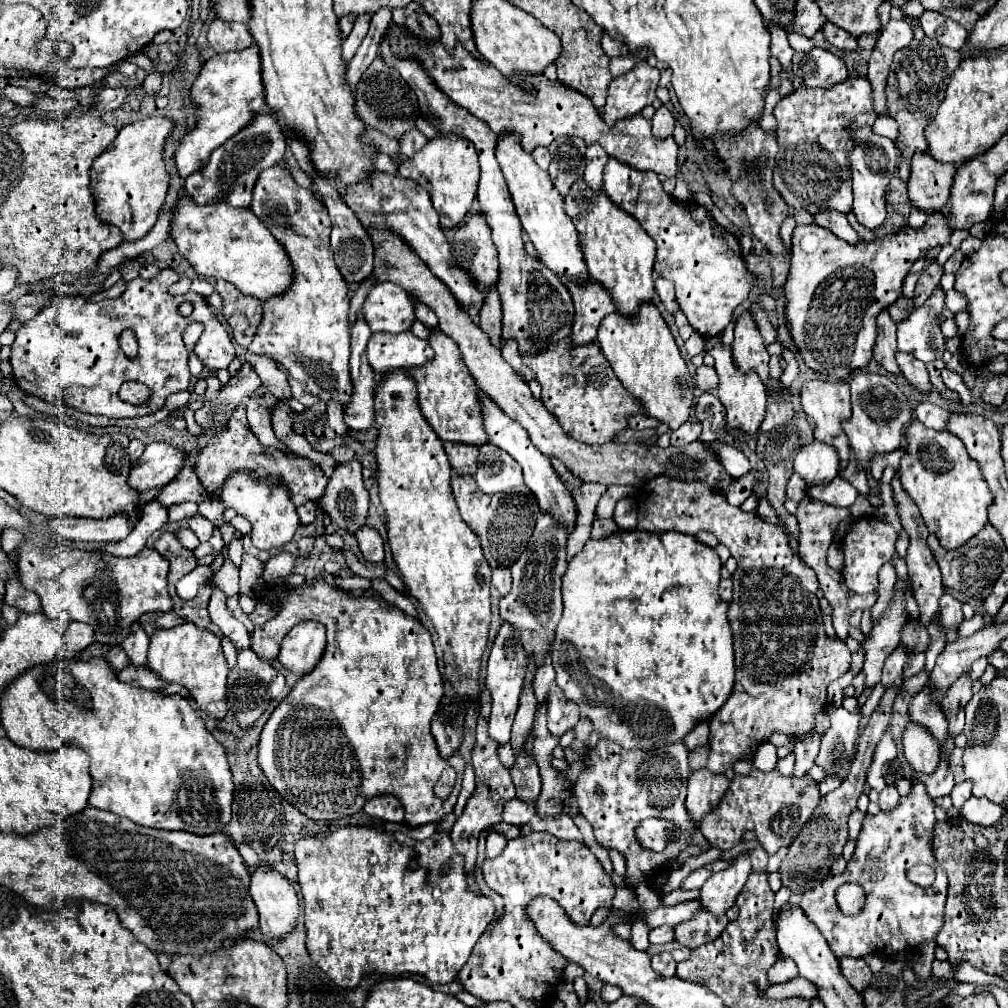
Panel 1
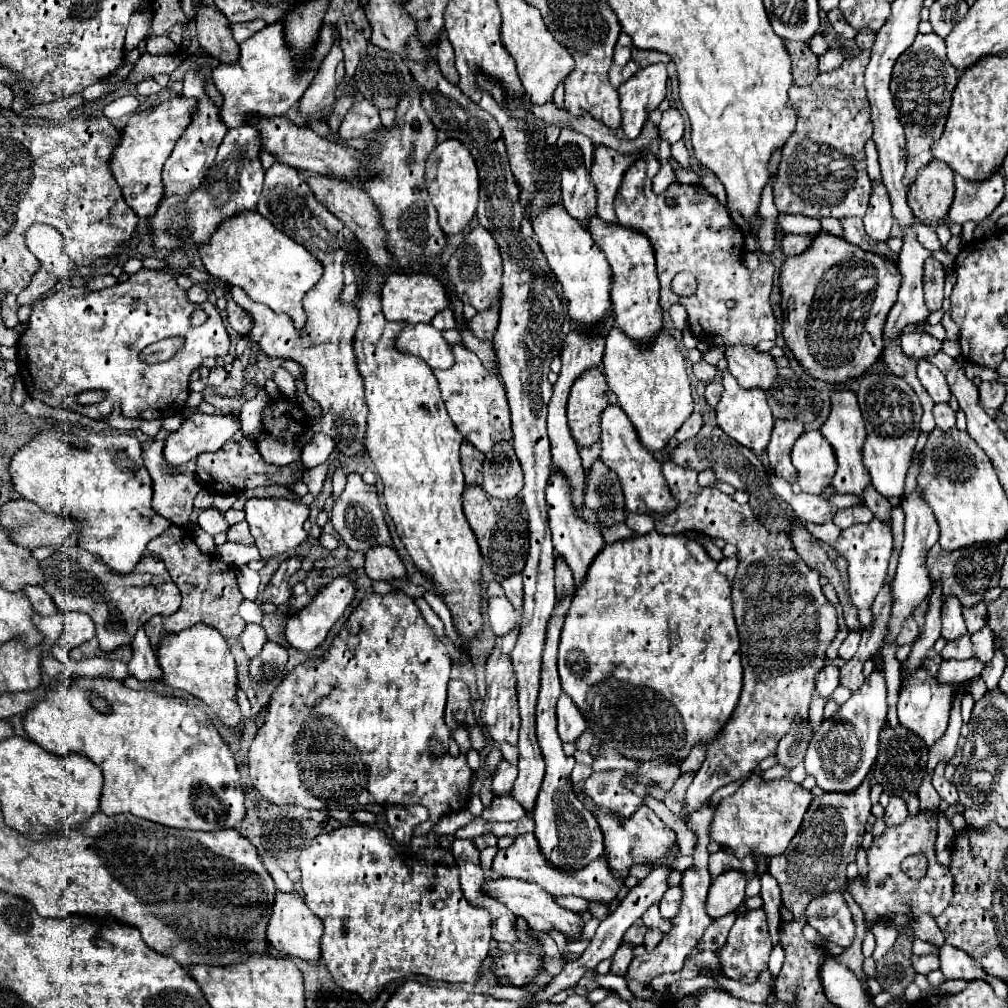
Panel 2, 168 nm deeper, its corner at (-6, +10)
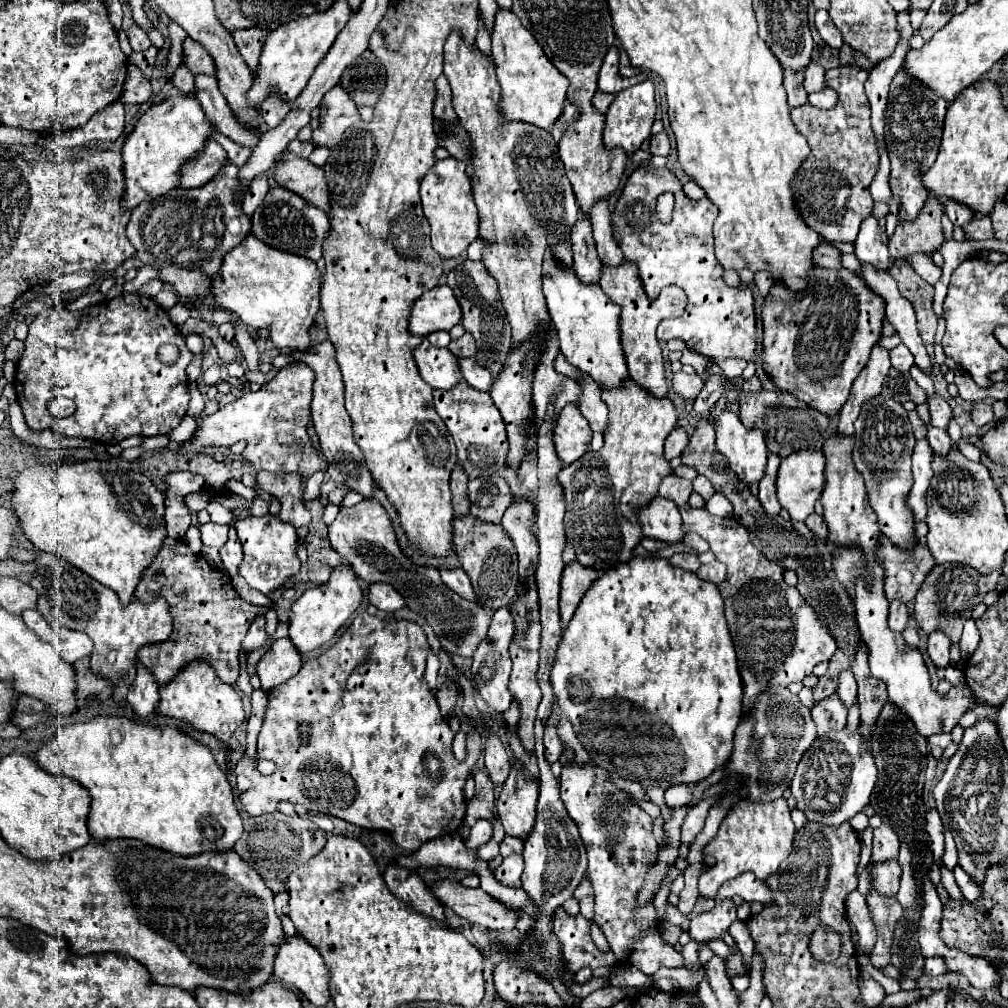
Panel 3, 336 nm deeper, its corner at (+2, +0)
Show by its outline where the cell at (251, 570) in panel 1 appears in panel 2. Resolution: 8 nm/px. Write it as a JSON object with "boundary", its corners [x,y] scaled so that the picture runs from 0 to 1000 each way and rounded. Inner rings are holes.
{"boundary":[[[243,517],[235,519],[235,521],[229,521],[229,525],[225,529],[225,537],[241,539],[241,541],[251,541],[251,533],[247,529],[247,521]]]}

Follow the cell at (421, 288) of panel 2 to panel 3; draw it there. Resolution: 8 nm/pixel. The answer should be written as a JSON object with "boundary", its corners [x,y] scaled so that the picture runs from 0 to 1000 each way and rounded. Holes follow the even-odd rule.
{"boundary":[[[443,283],[422,289],[410,303],[406,313],[406,330],[422,334],[428,328],[447,328],[457,320],[455,301]]]}

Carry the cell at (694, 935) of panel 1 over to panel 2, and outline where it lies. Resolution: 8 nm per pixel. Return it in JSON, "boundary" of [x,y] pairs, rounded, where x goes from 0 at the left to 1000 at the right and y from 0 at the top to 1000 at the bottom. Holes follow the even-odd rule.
{"boundary":[[[723,906],[723,908],[719,908],[719,910],[709,912],[709,914],[703,918],[703,922],[699,924],[699,928],[697,928],[697,932],[695,932],[695,934],[697,934],[695,938],[699,938],[699,941],[705,941],[705,943],[715,941],[715,939],[719,938],[719,934],[721,934],[721,926],[723,926],[725,918],[729,916],[729,912],[731,912],[731,906]]]}

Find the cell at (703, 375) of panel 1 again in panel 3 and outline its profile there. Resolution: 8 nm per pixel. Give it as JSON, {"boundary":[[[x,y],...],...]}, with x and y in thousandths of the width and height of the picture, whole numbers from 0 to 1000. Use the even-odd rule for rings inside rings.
{"boundary":[[[678,368],[670,370],[668,372],[668,386],[678,394],[678,396],[689,396],[693,392],[693,388],[697,386],[699,378],[695,372],[688,370],[688,372],[682,372]]]}

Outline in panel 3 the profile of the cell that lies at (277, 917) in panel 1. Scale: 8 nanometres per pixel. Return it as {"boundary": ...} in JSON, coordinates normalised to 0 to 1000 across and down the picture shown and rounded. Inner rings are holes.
{"boundary":[[[299,928],[293,930],[281,930],[279,936],[275,936],[275,947],[273,947],[273,961],[271,961],[271,971],[279,973],[287,979],[297,981],[309,995],[313,997],[320,997],[324,995],[326,989],[326,967],[324,967],[324,959],[320,955],[320,949],[316,947],[316,943]]]}

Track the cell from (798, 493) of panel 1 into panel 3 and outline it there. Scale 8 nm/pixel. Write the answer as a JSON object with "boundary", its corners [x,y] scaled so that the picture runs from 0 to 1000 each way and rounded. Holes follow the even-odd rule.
{"boundary":[[[765,449],[763,457],[761,457],[761,467],[757,471],[757,475],[753,477],[753,497],[759,503],[759,507],[763,511],[771,511],[775,507],[775,499],[771,495],[771,487],[769,487],[769,477],[771,477],[771,465],[775,459],[775,451]]]}

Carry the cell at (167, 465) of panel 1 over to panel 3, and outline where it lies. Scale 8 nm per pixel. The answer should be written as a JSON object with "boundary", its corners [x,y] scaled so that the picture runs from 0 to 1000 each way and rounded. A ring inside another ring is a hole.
{"boundary":[[[291,360],[285,366],[279,366],[267,380],[263,380],[255,390],[245,390],[241,394],[237,394],[235,398],[219,404],[215,410],[211,412],[203,412],[201,416],[197,416],[195,426],[191,430],[191,434],[188,438],[184,438],[182,441],[178,441],[178,451],[184,455],[191,455],[195,449],[199,449],[201,445],[217,445],[217,443],[229,443],[235,438],[243,438],[244,444],[238,455],[251,461],[253,468],[263,465],[263,467],[293,467],[299,469],[301,473],[311,471],[314,465],[324,465],[324,459],[320,455],[320,451],[314,451],[314,447],[309,441],[309,436],[303,428],[305,418],[307,418],[307,400],[309,400],[309,380],[311,380],[311,368],[303,362],[303,360]]]}

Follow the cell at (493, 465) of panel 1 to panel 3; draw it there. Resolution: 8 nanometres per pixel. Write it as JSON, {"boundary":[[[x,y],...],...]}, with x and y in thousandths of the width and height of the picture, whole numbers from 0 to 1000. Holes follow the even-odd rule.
{"boundary":[[[497,469],[485,473],[473,473],[465,477],[467,511],[473,515],[483,515],[487,519],[497,519],[501,503],[507,501],[509,491]]]}

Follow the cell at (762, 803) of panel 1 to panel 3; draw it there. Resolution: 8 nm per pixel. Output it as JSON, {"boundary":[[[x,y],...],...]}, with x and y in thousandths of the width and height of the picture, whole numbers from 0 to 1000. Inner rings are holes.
{"boundary":[[[777,791],[763,797],[737,793],[723,803],[719,813],[715,814],[713,826],[697,842],[697,848],[707,848],[711,856],[705,860],[705,864],[699,864],[693,870],[693,886],[697,890],[709,890],[717,874],[731,870],[739,864],[747,864],[751,872],[761,872],[785,846],[787,828],[789,818],[785,814],[785,803]]]}

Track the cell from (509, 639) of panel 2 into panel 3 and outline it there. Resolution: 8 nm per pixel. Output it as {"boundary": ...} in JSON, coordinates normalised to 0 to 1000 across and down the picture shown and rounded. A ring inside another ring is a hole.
{"boundary":[[[507,600],[495,602],[487,612],[483,632],[475,638],[475,642],[473,642],[471,650],[469,650],[469,662],[467,662],[469,680],[477,688],[477,691],[485,697],[485,701],[491,703],[493,707],[499,707],[505,701],[507,693],[509,693],[505,684],[503,684],[505,670],[507,670],[505,640],[507,640],[509,632],[511,632],[511,614],[509,614],[509,608],[507,608]]]}

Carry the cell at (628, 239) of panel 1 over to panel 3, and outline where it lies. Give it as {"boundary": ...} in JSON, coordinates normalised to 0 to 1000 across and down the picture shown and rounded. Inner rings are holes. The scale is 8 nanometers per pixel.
{"boundary":[[[620,259],[618,263],[612,265],[596,265],[596,277],[594,283],[598,289],[606,295],[608,301],[616,305],[616,342],[618,350],[622,356],[622,366],[624,374],[632,378],[638,386],[658,394],[662,390],[662,380],[660,380],[660,368],[658,368],[658,354],[656,354],[656,344],[650,334],[650,326],[654,318],[662,314],[674,314],[680,305],[682,305],[682,295],[674,285],[668,285],[668,293],[658,293],[658,299],[644,299],[642,291],[638,289],[638,281],[634,279],[634,265],[626,259]]]}

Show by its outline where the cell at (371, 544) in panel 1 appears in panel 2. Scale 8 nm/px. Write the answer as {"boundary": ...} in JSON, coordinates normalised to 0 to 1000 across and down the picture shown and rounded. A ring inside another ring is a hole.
{"boundary":[[[372,543],[364,549],[362,568],[370,576],[404,576],[402,561],[396,551],[386,543]]]}

